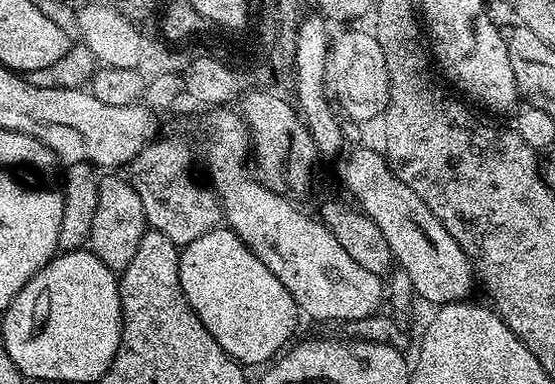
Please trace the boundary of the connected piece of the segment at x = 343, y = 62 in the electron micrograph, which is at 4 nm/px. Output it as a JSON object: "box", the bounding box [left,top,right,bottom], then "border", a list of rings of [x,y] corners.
{"box":[327,29,390,123],"border":[[[353,29],[343,32],[338,38],[336,36],[327,61],[327,85],[334,102],[339,103],[342,111],[357,123],[378,120],[389,103],[390,81],[386,57],[377,37],[365,31]]]}

